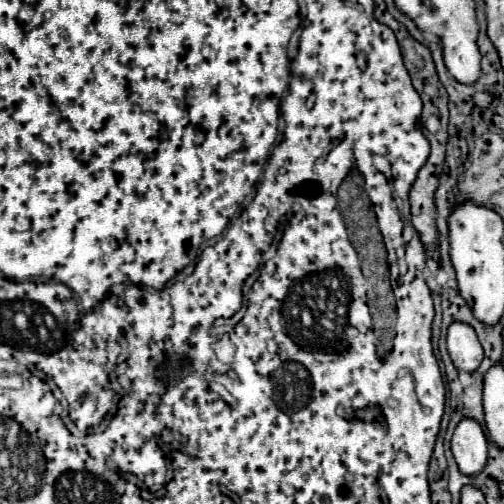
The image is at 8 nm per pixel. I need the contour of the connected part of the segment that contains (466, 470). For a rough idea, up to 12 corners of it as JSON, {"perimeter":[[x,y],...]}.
{"perimeter":[[463,419],[451,451],[463,475],[487,463],[487,439],[473,419]]}

